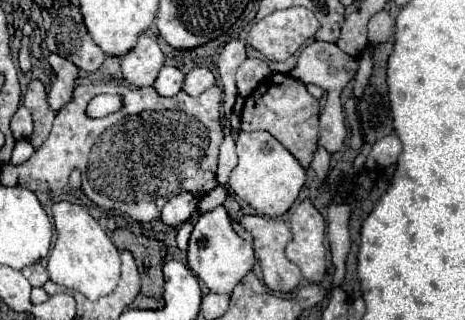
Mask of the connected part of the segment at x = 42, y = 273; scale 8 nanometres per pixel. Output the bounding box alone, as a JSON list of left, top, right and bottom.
[22,263,48,287]

